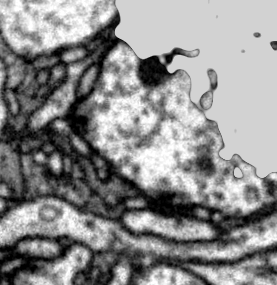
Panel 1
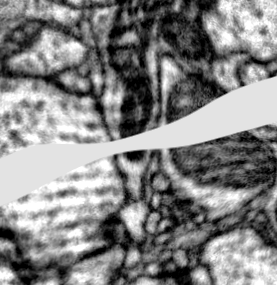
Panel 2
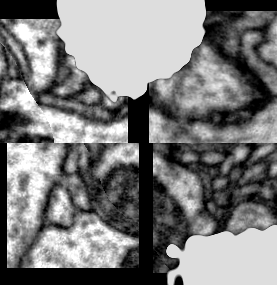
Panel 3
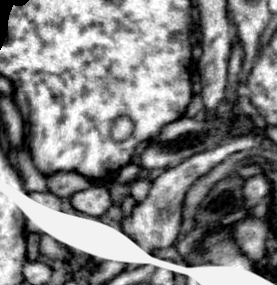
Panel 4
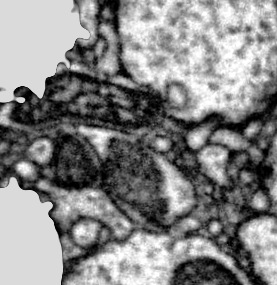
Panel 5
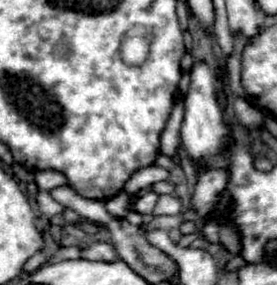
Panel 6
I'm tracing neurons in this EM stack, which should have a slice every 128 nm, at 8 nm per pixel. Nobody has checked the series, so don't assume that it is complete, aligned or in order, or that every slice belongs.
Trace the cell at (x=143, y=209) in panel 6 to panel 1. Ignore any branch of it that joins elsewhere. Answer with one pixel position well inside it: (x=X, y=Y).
(x=53, y=166)

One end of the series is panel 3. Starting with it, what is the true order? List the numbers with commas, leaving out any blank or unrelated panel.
3, 2, 5, 4, 1, 6

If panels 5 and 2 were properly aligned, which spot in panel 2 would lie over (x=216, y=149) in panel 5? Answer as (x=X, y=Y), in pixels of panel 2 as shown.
(x=165, y=224)

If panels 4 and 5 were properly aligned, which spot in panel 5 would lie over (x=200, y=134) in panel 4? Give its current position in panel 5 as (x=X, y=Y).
(x=99, y=100)

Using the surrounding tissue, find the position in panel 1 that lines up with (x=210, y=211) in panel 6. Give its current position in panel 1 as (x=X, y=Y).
(x=41, y=218)

